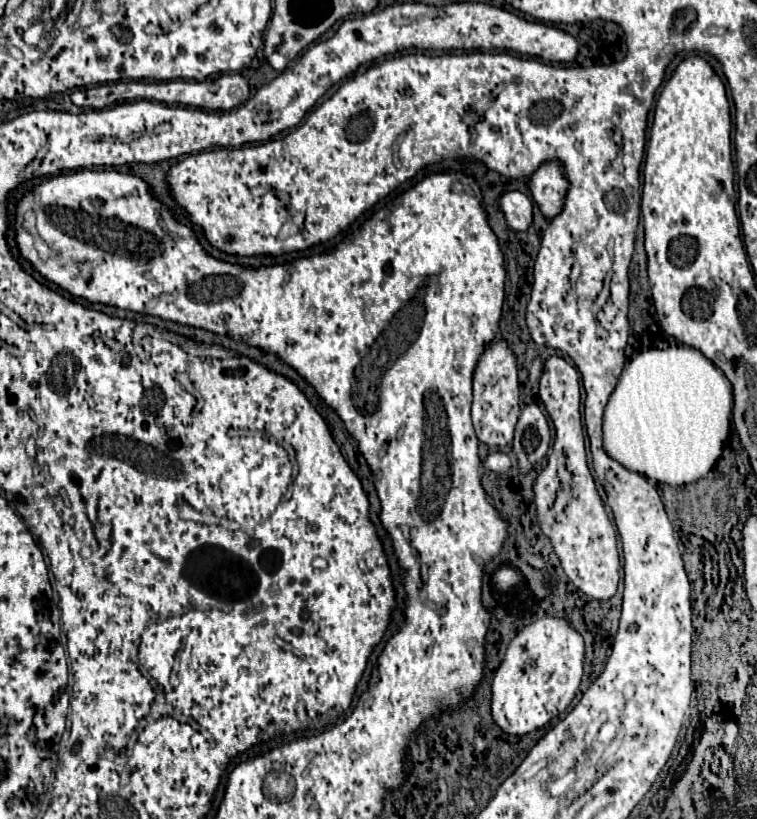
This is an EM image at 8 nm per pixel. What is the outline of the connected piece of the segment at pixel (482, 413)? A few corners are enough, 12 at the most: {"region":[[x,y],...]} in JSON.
{"region":[[502,338],[473,374],[479,442],[507,446],[519,418],[517,360]]}

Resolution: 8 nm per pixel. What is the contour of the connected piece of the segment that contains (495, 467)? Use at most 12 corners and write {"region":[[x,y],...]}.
{"region":[[501,452],[489,454],[483,466],[501,474],[511,468],[511,458]]}

